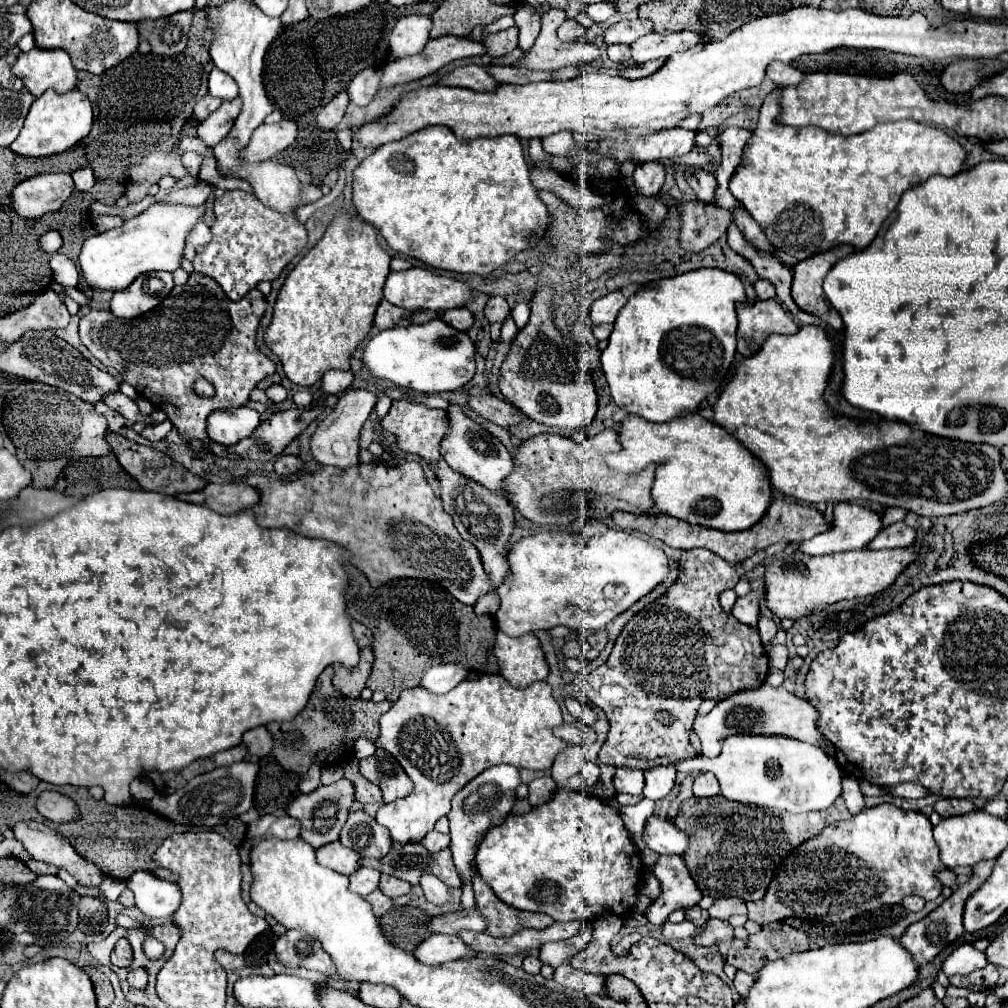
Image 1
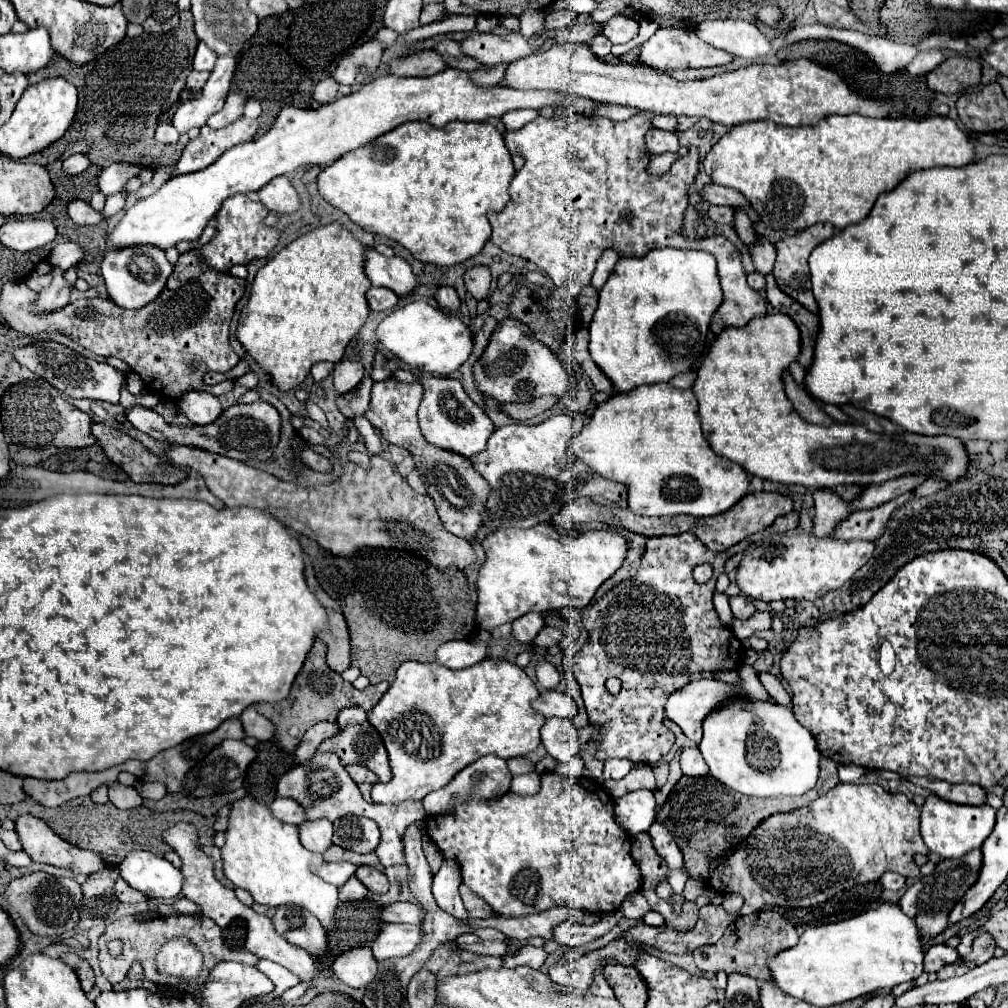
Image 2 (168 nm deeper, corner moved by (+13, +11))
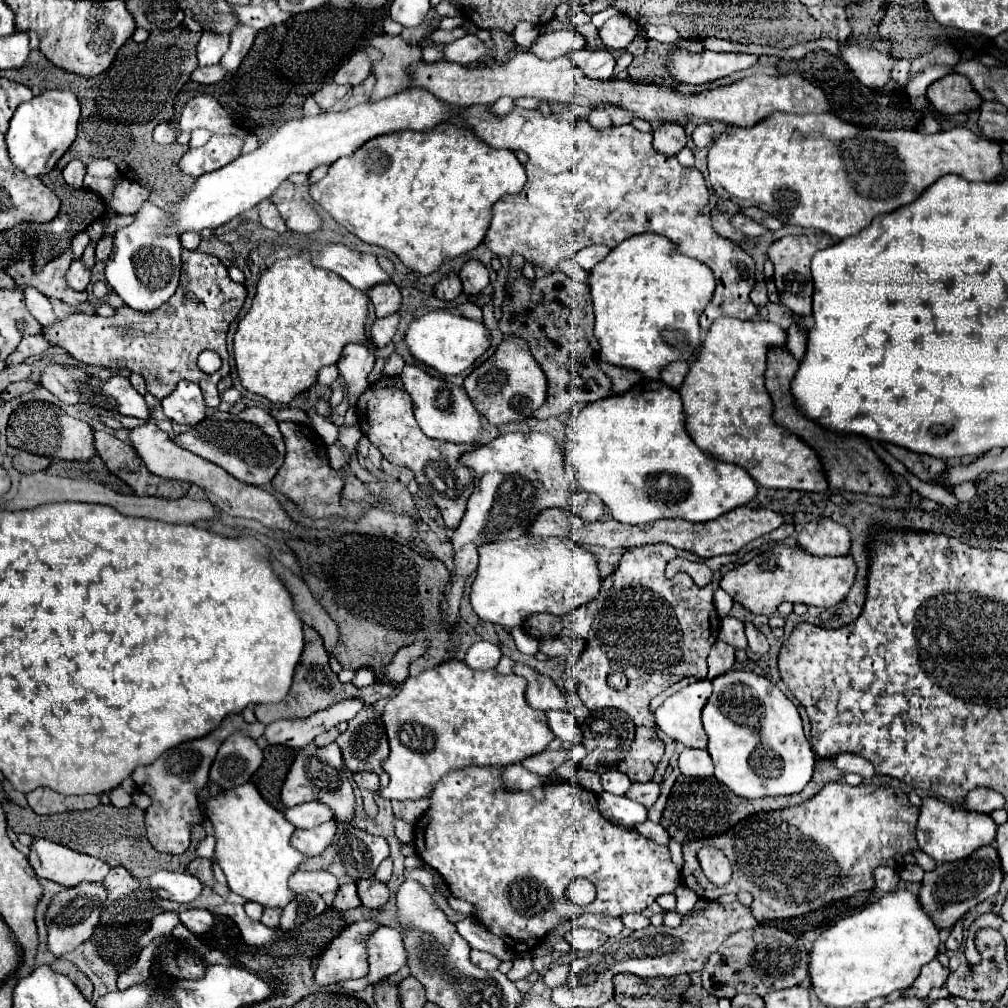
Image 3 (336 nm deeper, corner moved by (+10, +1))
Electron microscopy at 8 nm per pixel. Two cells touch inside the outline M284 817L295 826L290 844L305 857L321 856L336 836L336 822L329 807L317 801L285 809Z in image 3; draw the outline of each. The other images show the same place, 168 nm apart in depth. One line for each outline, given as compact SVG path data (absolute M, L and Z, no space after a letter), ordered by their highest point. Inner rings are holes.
M317 801L298 804L285 809L284 817L297 829L308 830L333 819L333 812L329 807Z
M334 819L308 830L296 829L290 838L290 844L305 857L321 856L332 845L336 836Z

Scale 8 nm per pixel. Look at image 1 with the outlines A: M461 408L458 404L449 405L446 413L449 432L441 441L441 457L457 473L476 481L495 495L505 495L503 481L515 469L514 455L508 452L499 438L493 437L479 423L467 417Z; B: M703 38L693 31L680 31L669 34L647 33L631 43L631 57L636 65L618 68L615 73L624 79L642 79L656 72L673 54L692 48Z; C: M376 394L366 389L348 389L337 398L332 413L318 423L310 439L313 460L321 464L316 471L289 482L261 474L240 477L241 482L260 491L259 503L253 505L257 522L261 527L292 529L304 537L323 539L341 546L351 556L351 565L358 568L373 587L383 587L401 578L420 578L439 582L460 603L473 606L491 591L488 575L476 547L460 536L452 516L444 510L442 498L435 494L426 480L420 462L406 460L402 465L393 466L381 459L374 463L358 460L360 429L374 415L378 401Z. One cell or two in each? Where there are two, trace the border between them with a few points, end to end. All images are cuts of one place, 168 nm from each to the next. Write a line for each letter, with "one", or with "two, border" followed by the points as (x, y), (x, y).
A: one
B: two, border (665, 59), (657, 58), (636, 64)
C: two, border (359, 462), (346, 468), (329, 464), (321, 465)

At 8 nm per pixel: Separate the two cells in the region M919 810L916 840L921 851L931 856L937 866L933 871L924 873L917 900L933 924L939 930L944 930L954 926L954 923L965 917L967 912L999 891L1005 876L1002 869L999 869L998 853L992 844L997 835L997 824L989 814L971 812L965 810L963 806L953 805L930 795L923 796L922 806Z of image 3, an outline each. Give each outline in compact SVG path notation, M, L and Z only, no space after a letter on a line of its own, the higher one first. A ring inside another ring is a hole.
M923 796L919 810L916 840L921 851L931 856L937 864L966 859L978 848L992 844L997 835L997 824L989 814L971 812L935 796Z
M993 844L978 848L966 859L956 862L937 864L931 872L924 873L918 890L917 900L923 912L927 914L939 930L951 928L967 912L973 910L987 898L999 891L1004 880L1002 869L999 869L999 857Z

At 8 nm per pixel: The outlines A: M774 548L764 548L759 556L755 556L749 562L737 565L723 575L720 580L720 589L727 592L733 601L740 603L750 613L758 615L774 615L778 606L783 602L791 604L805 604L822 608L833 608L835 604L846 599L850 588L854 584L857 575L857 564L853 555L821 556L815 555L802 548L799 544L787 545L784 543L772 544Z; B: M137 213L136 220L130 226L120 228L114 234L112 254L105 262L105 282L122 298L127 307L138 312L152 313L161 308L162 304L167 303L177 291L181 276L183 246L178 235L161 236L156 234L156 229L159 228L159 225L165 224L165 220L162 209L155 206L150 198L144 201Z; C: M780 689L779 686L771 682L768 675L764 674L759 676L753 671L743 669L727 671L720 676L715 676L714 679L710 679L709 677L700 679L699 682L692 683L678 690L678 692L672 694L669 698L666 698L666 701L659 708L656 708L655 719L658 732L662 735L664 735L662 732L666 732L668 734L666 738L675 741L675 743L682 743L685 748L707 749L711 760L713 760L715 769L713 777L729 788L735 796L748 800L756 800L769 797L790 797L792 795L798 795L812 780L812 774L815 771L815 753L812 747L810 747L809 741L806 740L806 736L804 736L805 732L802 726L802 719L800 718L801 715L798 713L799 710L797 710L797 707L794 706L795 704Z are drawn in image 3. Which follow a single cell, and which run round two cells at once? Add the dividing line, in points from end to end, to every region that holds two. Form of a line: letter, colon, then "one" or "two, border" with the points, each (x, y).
A: one
B: one
C: two, border (712, 679), (711, 694), (703, 705), (700, 714), (700, 720), (706, 735), (707, 748)

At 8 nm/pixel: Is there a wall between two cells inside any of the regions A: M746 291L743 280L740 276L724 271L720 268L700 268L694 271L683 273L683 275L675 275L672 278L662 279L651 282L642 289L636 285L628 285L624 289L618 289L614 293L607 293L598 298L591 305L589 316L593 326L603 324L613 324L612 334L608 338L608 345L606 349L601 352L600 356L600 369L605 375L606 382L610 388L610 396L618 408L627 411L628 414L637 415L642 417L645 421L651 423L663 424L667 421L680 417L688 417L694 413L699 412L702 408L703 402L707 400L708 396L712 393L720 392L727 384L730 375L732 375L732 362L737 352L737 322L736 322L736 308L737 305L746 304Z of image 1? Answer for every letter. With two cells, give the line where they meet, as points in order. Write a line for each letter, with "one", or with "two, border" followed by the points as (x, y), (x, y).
A: two, border (640, 290), (627, 299), (612, 323)

